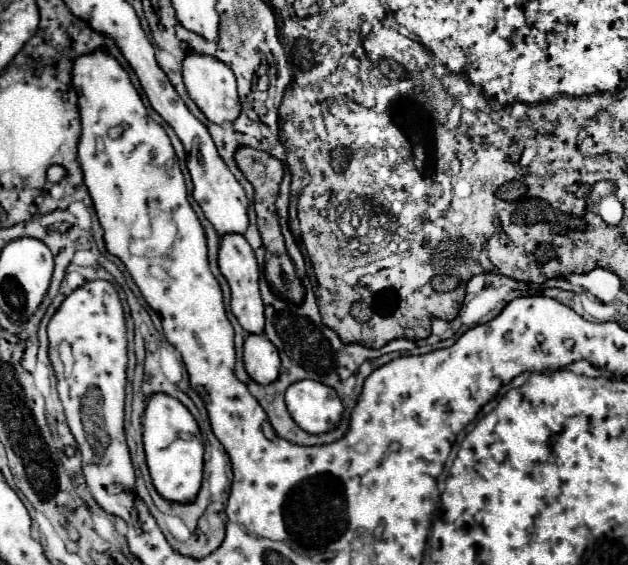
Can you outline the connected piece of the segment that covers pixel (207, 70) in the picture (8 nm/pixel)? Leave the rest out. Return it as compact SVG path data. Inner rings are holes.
M199 54L185 56L183 82L185 82L185 88L187 88L189 96L195 100L197 108L207 116L209 122L213 122L213 124L227 124L227 122L231 122L231 120L235 120L239 116L241 104L239 104L235 76L219 60L215 60L211 56L199 56Z

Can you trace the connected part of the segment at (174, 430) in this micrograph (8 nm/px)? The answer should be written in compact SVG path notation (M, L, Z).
M151 394L143 414L143 446L155 490L165 500L191 504L203 480L203 442L191 412L167 394Z

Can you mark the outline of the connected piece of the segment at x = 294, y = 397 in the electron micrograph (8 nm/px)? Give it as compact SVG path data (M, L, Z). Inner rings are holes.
M315 380L291 384L285 392L285 402L291 418L309 434L331 432L343 418L343 404L335 390Z

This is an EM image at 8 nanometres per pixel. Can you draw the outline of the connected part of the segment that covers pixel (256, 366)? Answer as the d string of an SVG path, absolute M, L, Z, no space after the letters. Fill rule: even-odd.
M251 334L245 342L245 370L257 384L271 384L279 378L279 352L265 338Z

